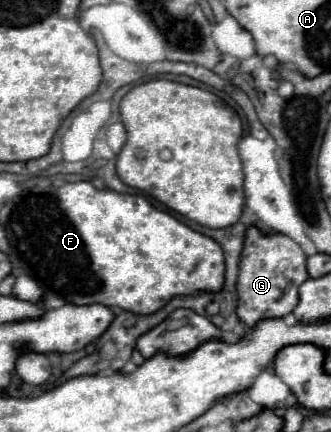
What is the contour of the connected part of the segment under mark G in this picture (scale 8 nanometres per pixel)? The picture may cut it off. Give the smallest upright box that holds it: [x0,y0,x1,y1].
[237,227,309,327]

